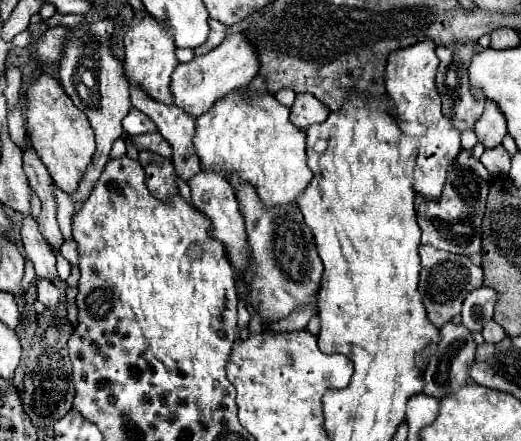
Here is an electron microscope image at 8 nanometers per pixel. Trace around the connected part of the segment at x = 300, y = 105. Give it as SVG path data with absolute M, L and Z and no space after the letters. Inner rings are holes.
M298 94L292 108L290 108L290 122L302 130L306 130L312 124L324 122L328 118L330 110L318 102L312 94Z

